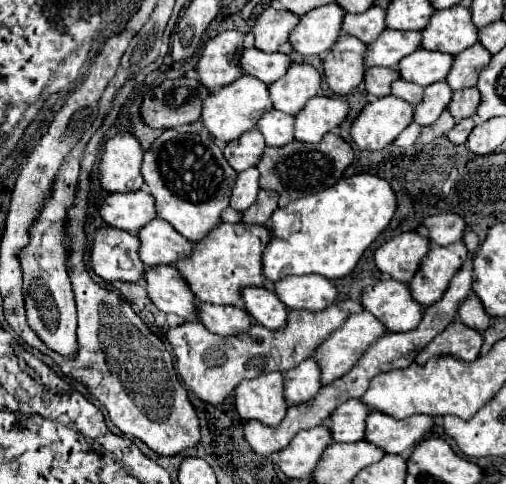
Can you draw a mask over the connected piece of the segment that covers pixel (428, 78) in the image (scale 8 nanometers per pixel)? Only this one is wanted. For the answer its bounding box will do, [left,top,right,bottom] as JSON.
[399,48,453,86]

